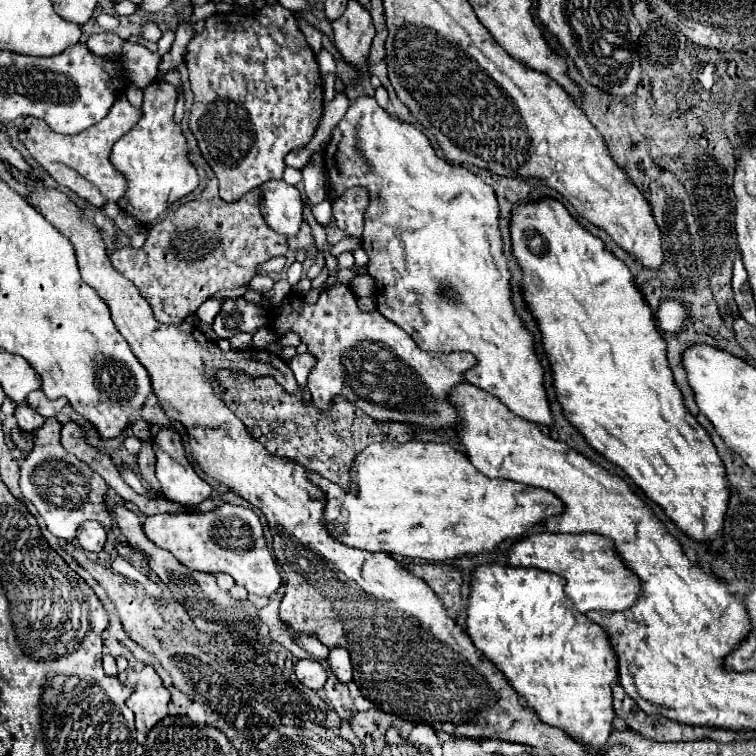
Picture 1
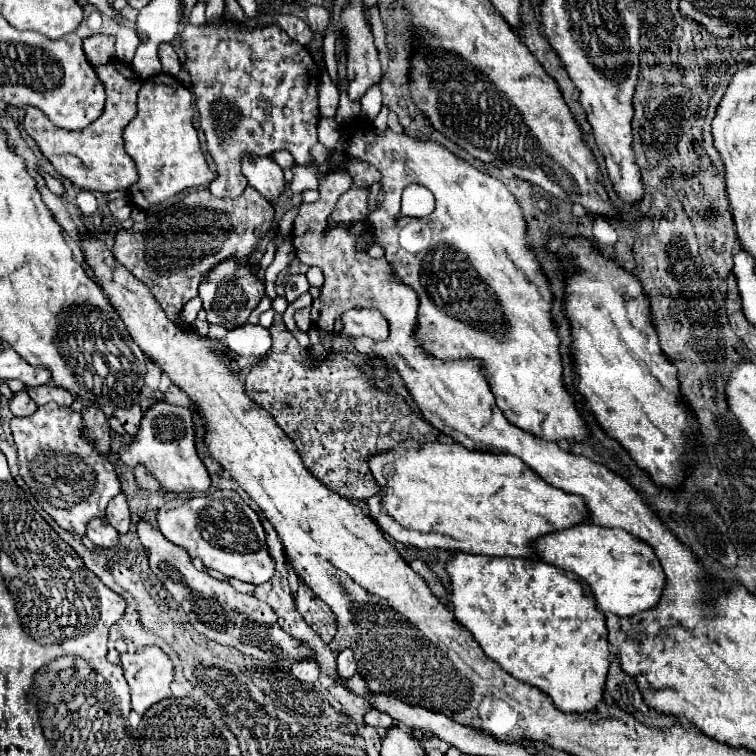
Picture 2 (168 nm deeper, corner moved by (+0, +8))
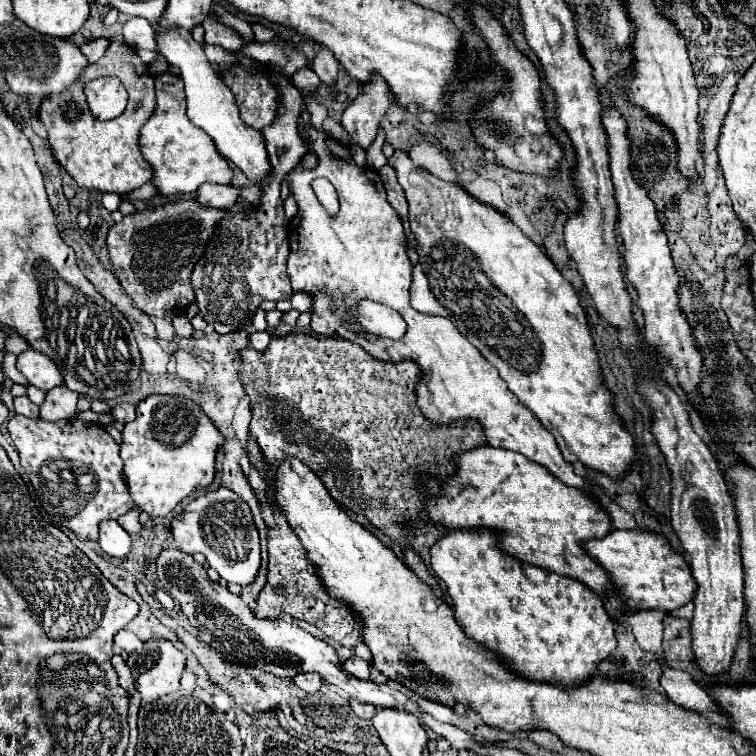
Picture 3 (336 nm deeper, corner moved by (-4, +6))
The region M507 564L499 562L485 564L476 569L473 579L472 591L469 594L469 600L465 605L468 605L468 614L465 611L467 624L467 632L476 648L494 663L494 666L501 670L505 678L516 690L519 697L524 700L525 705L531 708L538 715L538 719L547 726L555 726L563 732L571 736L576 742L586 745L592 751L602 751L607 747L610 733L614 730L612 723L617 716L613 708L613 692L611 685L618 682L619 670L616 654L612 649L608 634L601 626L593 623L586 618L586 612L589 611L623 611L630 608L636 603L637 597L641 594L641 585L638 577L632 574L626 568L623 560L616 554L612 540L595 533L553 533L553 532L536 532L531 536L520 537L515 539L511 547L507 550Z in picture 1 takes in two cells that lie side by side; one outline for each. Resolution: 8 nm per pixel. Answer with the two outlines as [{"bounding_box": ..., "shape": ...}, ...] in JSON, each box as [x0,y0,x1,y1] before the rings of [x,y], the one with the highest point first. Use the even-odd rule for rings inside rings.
[{"bounding_box":[506,532,641,615],"shape":[[[536,532],[527,538],[515,539],[506,554],[509,566],[537,568],[562,576],[565,581],[564,593],[573,602],[575,608],[584,615],[589,611],[623,611],[634,605],[641,594],[638,577],[626,568],[623,560],[616,554],[612,540],[600,534]]]},{"bounding_box":[465,562,618,751],"shape":[[[499,562],[476,569],[469,594],[468,614],[465,611],[467,632],[476,648],[501,670],[525,705],[547,726],[555,726],[576,742],[592,751],[607,747],[612,723],[617,716],[613,708],[611,685],[618,682],[616,654],[608,634],[575,608],[564,593],[562,576],[531,567],[512,567]]]}]

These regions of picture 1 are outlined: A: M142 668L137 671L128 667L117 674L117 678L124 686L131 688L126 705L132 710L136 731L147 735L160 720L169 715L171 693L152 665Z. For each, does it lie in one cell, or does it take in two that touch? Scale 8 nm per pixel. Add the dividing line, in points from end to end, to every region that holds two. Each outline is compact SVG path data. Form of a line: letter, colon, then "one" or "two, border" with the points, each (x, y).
A: one

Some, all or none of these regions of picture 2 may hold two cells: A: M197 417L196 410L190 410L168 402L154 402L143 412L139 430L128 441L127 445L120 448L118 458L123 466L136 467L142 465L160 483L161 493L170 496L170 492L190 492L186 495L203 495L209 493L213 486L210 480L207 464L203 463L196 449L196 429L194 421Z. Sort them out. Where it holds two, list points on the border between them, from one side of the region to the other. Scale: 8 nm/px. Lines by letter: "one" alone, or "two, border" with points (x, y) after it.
A: one

